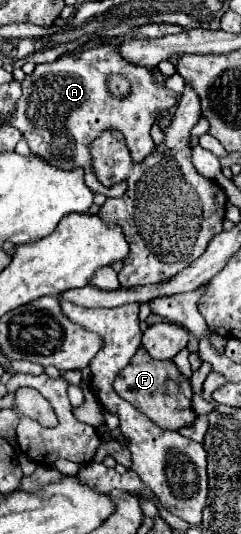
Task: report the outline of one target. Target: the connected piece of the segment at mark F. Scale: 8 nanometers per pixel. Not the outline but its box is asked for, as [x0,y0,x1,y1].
[114,348,196,430]

